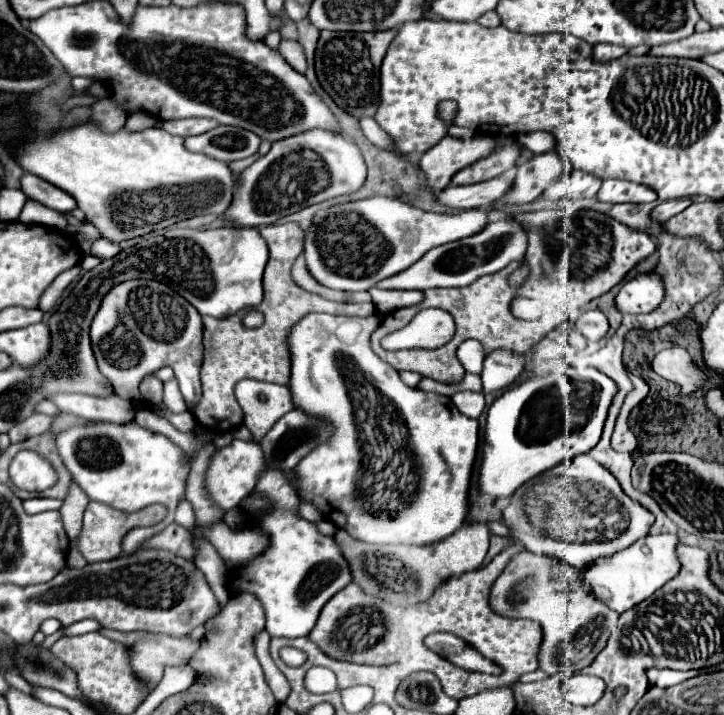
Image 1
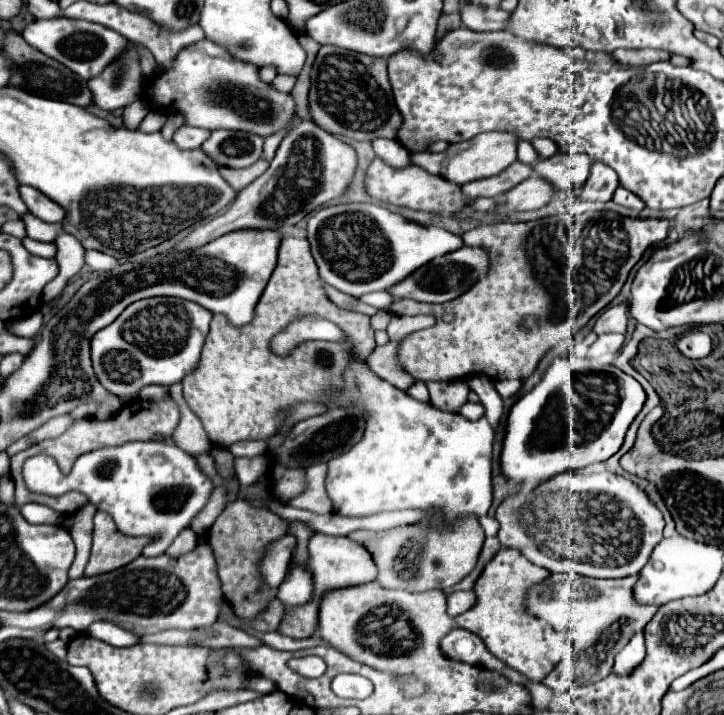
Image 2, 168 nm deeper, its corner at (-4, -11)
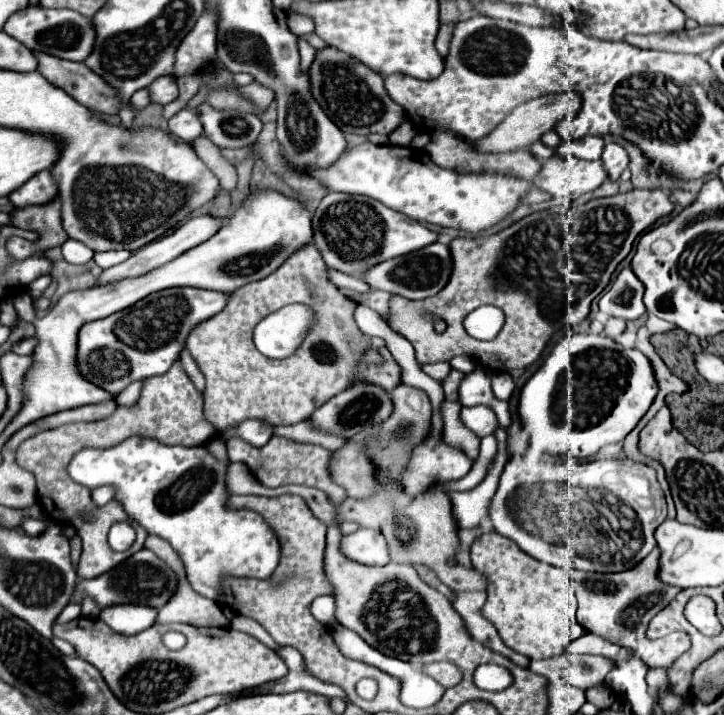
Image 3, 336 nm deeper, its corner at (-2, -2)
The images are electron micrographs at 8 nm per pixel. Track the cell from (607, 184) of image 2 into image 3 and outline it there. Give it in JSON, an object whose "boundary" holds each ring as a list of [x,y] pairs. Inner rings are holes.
{"boundary":[[[606,142],[602,152],[602,164],[606,166],[606,172],[610,174],[610,180],[618,180],[628,166],[626,150],[616,142]]]}

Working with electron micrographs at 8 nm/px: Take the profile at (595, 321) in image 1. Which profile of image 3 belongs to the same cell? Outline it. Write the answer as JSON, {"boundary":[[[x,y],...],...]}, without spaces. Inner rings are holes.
{"boundary":[[[624,268],[618,274],[612,288],[600,298],[600,302],[598,302],[600,312],[622,318],[622,320],[640,318],[646,312],[642,294],[644,294],[642,282],[634,276],[634,272],[630,268]]]}

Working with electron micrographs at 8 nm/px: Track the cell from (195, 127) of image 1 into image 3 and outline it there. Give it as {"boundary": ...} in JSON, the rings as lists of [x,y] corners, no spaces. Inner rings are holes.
{"boundary":[[[180,110],[168,120],[168,130],[184,142],[192,142],[202,134],[202,124],[194,110]]]}

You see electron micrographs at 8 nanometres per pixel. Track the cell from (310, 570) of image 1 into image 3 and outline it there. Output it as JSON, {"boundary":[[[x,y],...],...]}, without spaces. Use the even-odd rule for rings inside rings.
{"boundary":[[[360,528],[352,534],[342,536],[340,550],[342,554],[346,554],[346,558],[366,566],[382,566],[390,562],[384,536],[368,528]]]}

